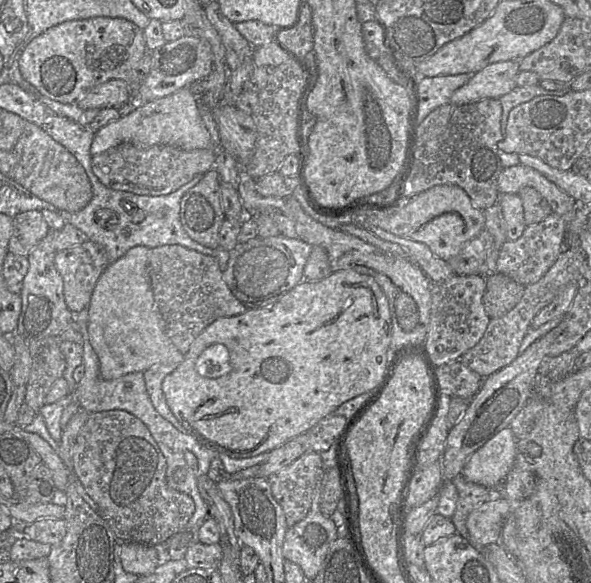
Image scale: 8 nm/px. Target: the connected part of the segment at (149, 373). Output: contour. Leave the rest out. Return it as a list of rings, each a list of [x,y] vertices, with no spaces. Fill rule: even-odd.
[[[156,364],[143,372],[143,378],[146,391],[155,410],[179,431],[188,432],[170,410],[162,391],[162,382],[164,378],[176,370],[179,365],[180,364]]]

